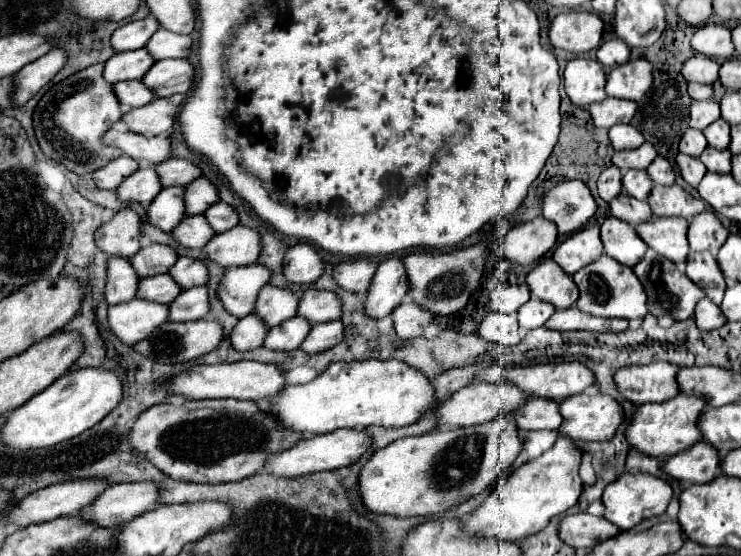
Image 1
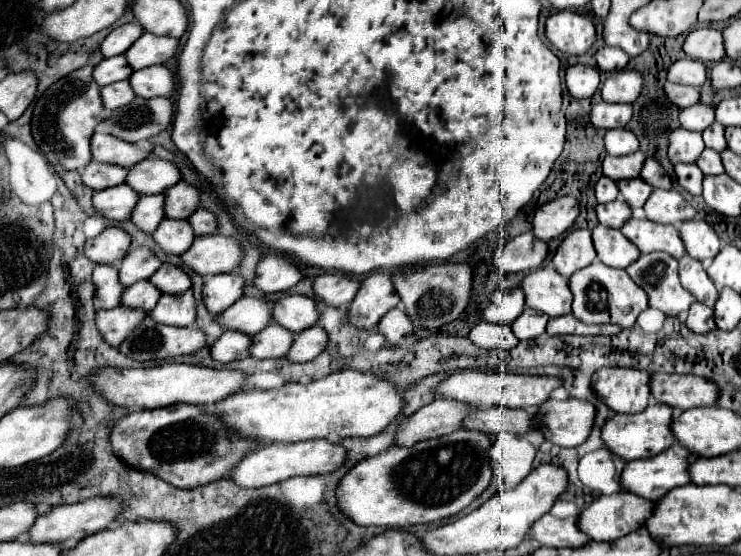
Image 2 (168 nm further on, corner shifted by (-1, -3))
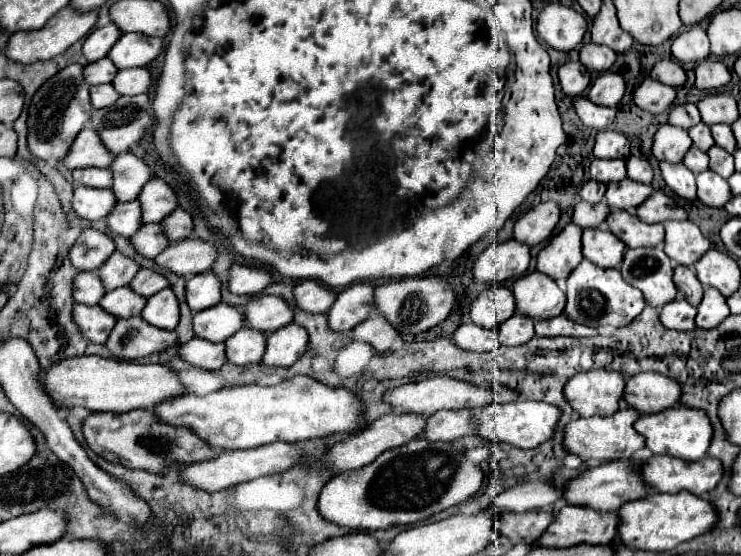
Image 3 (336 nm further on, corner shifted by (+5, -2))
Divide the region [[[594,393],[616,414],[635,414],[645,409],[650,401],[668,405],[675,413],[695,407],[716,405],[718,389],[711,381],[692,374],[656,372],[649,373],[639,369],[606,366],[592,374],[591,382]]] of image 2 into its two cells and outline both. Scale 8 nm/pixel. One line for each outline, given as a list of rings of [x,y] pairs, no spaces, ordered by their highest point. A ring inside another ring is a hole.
[[[606,366],[592,374],[594,393],[616,414],[635,414],[651,401],[649,372]]]
[[[656,372],[648,376],[651,401],[668,405],[675,413],[716,405],[718,389],[711,381],[692,374]]]

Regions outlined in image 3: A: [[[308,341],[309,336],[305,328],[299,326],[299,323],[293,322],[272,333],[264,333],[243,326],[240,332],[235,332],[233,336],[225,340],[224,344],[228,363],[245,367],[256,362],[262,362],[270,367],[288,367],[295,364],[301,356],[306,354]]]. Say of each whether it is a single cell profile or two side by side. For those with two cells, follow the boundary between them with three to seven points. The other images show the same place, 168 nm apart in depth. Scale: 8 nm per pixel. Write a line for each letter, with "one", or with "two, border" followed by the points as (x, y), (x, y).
A: two, border (268, 333), (264, 353), (260, 361)

